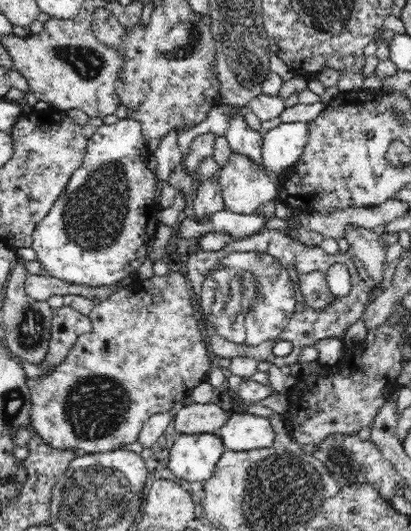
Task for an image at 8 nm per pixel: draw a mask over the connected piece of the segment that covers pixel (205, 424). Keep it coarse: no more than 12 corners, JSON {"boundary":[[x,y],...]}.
{"boundary":[[216,404],[183,406],[181,434],[219,435],[229,416]]}

